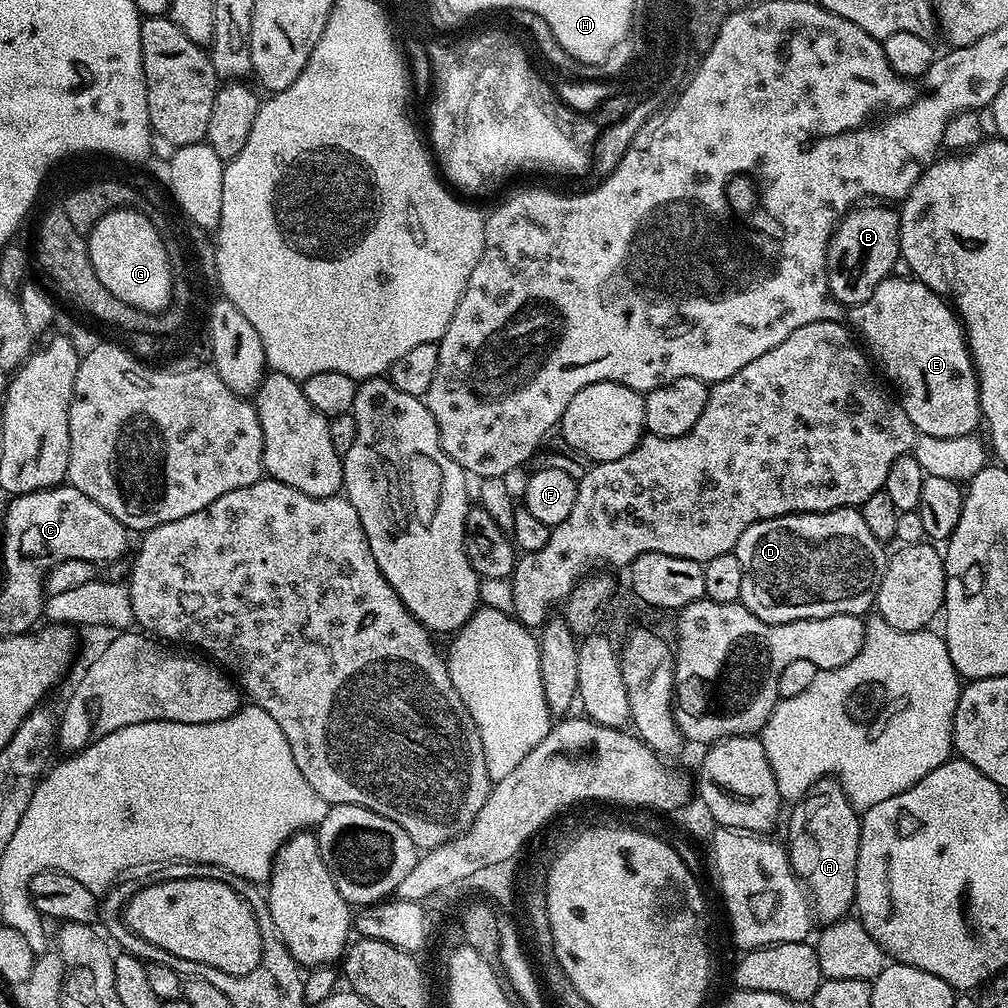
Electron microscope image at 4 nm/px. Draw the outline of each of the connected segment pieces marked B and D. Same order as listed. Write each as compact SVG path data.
M868 202L853 208L841 218L828 243L828 285L834 298L845 306L866 302L878 282L893 275L892 267L900 259L899 211L884 202Z
M835 508L829 512L795 512L793 516L779 516L763 520L747 528L742 534L742 538L738 538L734 549L738 562L742 562L742 594L739 603L743 604L745 608L749 608L758 618L762 618L762 622L771 624L798 622L810 618L830 618L834 614L863 617L875 605L878 586L882 582L882 574L888 565L889 553L884 552L884 548L885 545L878 538L874 538L874 534L870 534L866 522L862 522L862 514L856 508Z

